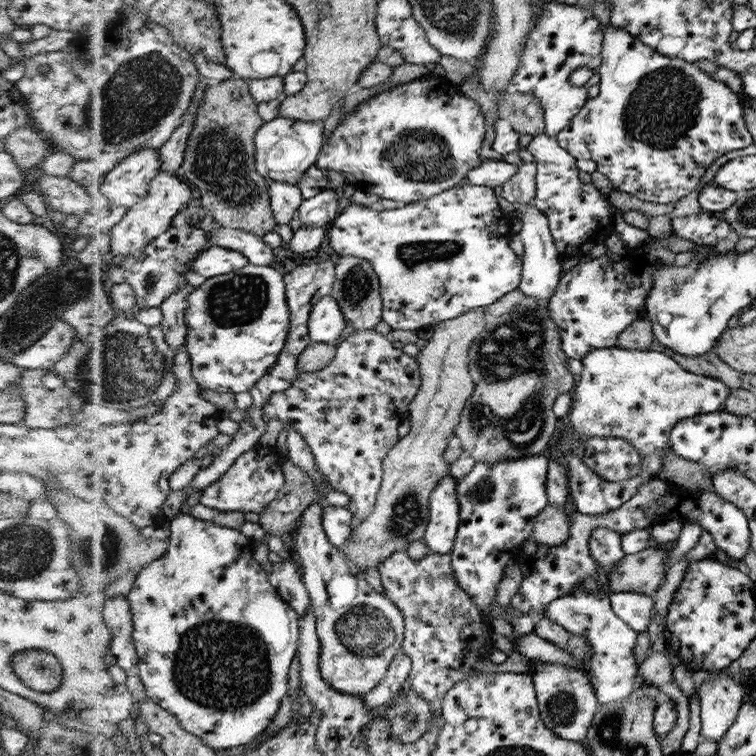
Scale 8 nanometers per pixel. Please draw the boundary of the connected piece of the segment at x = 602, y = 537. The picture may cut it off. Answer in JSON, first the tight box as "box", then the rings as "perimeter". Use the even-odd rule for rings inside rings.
{"box":[590,527,626,574],"perimeter":[[[596,527],[590,540],[591,556],[599,562],[607,574],[626,555],[622,551],[621,535],[606,527]]]}

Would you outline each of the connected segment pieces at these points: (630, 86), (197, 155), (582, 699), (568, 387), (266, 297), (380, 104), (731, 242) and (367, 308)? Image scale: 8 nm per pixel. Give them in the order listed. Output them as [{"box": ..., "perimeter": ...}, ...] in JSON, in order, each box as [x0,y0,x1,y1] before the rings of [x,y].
[{"box":[556,24,754,204],"perimeter":[[[608,24],[604,30],[604,80],[599,80],[599,94],[588,100],[582,110],[574,119],[571,120],[571,125],[561,131],[556,137],[556,140],[568,152],[571,153],[578,161],[580,159],[592,160],[597,164],[598,172],[601,172],[608,178],[610,187],[613,190],[620,192],[628,192],[630,196],[636,196],[644,202],[660,202],[660,204],[668,204],[668,202],[676,202],[680,198],[684,198],[686,194],[690,194],[692,190],[696,190],[696,186],[702,180],[702,174],[706,172],[706,168],[720,156],[724,156],[726,152],[732,150],[740,150],[754,143],[754,138],[750,130],[746,126],[746,117],[744,111],[747,106],[742,94],[732,92],[732,89],[724,82],[715,79],[711,75],[707,75],[702,69],[697,66],[692,66],[692,63],[684,62],[675,57],[662,56],[655,52],[653,48],[638,41],[623,29],[614,29]]]},{"box":[183,78,278,236],"perimeter":[[[232,78],[225,81],[213,81],[208,85],[198,122],[188,145],[186,162],[183,164],[183,176],[201,191],[202,205],[207,208],[222,226],[235,229],[256,231],[260,236],[275,232],[278,220],[273,208],[271,184],[257,167],[257,137],[264,127],[264,117],[259,113],[259,101],[252,94],[250,81],[244,78]]]},{"box":[530,660,600,741],"perimeter":[[[531,660],[530,663],[530,673],[535,681],[535,691],[538,693],[539,712],[547,727],[564,740],[584,741],[593,716],[600,707],[585,670],[540,660]]]},{"box":[455,296,578,465],"perimeter":[[[526,296],[514,311],[501,316],[492,315],[488,322],[469,351],[469,368],[472,370],[475,390],[464,407],[455,433],[460,438],[464,454],[470,454],[476,462],[490,465],[504,459],[542,454],[558,424],[554,411],[555,400],[560,394],[572,392],[578,377],[568,372],[568,358],[564,354],[563,342],[560,342],[561,328],[550,318],[548,300]]]},{"box":[187,264,292,392],"perimeter":[[[250,264],[231,274],[208,279],[200,285],[190,295],[187,314],[190,329],[187,345],[192,357],[193,373],[200,386],[218,392],[250,392],[278,362],[287,347],[292,328],[291,305],[288,301],[286,275],[280,267]]]},{"box":[318,73,486,204],"perimeter":[[[428,73],[405,84],[380,91],[358,104],[339,122],[337,129],[327,140],[318,166],[324,170],[336,170],[356,191],[376,194],[380,198],[400,200],[412,204],[464,182],[467,174],[482,163],[478,155],[486,134],[486,122],[480,104],[462,96],[446,82],[447,77]]]},{"box":[671,211,738,252],"perimeter":[[[706,211],[675,217],[671,223],[677,238],[690,240],[692,245],[713,245],[718,252],[733,250],[738,240],[728,221]]]},{"box":[332,256,383,331],"perimeter":[[[340,256],[337,265],[337,281],[332,295],[340,302],[346,322],[356,331],[374,329],[382,322],[383,302],[379,279],[370,261],[357,256]]]}]

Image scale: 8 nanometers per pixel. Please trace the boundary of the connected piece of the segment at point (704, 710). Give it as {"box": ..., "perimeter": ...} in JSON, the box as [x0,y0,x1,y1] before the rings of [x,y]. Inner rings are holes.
{"box":[697,670,748,742],"perimeter":[[[723,670],[711,671],[711,675],[707,678],[697,690],[701,704],[701,736],[703,740],[712,740],[720,742],[720,739],[728,728],[734,724],[739,708],[743,703],[742,698],[746,698],[748,694],[745,691],[748,686],[742,682],[737,682]]]}

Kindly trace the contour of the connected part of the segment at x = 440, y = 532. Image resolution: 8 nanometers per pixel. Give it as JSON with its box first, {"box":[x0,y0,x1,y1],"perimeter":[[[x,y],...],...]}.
{"box":[422,475,461,554],"perimeter":[[[447,475],[435,487],[430,499],[430,523],[422,542],[430,549],[431,554],[451,553],[458,535],[461,514],[459,482]]]}

